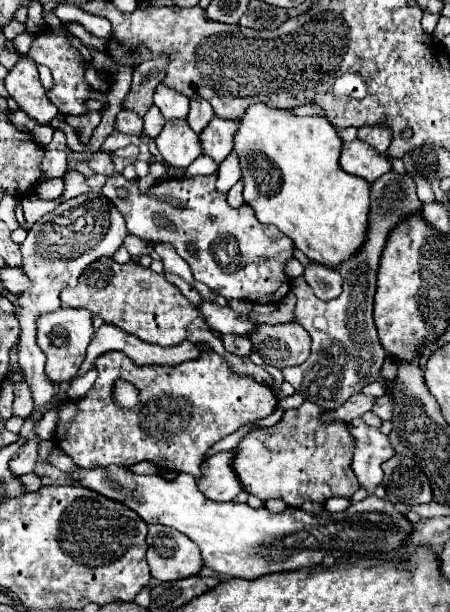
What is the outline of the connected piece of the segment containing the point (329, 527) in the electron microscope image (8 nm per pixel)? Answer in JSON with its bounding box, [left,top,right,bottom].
[72,418,412,580]

